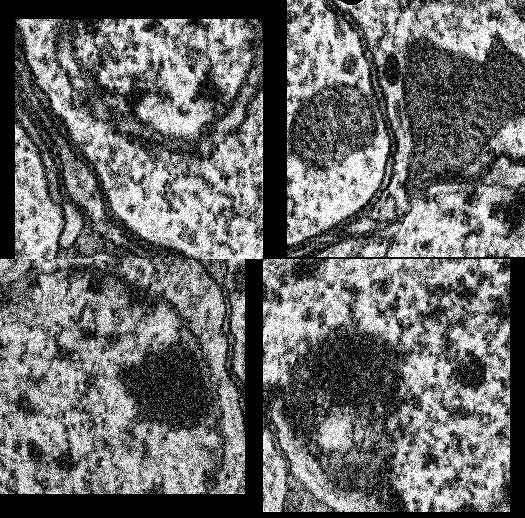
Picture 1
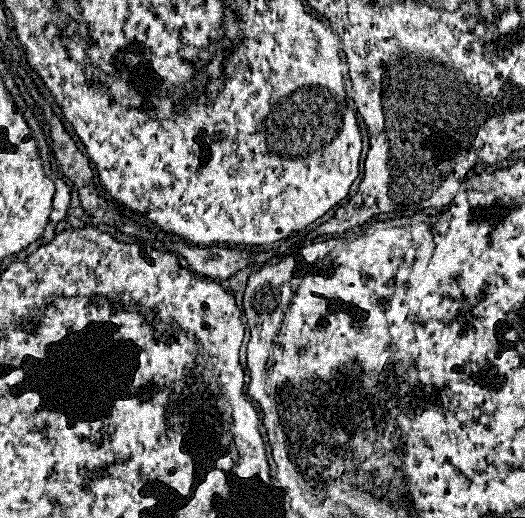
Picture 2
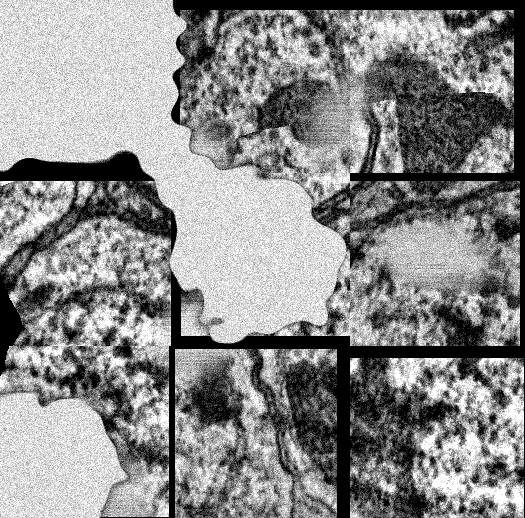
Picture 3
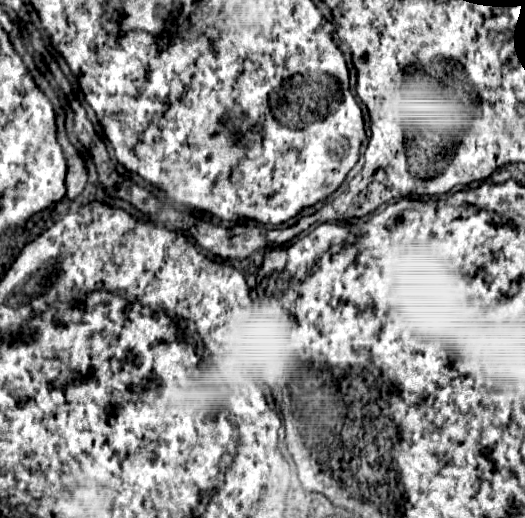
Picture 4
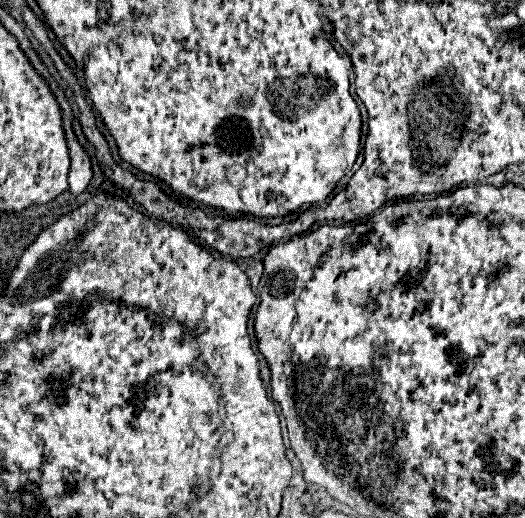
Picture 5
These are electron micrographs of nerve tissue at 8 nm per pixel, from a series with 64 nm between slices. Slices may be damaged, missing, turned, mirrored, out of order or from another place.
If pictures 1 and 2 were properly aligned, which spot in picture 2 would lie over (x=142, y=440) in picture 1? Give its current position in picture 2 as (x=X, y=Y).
(x=160, y=463)

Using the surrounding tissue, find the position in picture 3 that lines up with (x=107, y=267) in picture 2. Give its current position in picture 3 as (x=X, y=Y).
(x=127, y=258)

